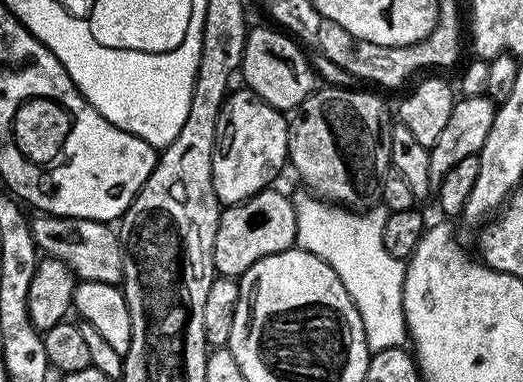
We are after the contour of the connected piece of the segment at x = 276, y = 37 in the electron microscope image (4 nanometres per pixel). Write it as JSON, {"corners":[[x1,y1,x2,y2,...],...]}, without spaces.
{"corners":[[253,25,249,29,238,74,244,77,243,85,262,96,266,104,281,112,292,112,317,89,316,74,307,56,296,47,299,45,287,33,268,26]]}

